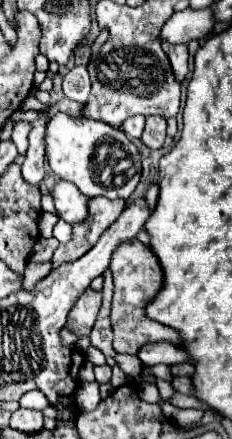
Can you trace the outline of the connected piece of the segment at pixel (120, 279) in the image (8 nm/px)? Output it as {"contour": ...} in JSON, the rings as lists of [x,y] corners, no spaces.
{"contour":[[[137,238],[121,242],[117,250],[113,252],[111,272],[113,272],[113,282],[115,282],[115,294],[113,294],[113,304],[111,304],[111,326],[115,334],[115,342],[113,342],[115,352],[137,354],[139,348],[149,342],[171,342],[179,346],[181,344],[179,332],[159,322],[153,322],[145,316],[145,306],[149,304],[149,298],[153,298],[157,290],[163,286],[163,270],[155,254],[145,244],[141,244]]]}

